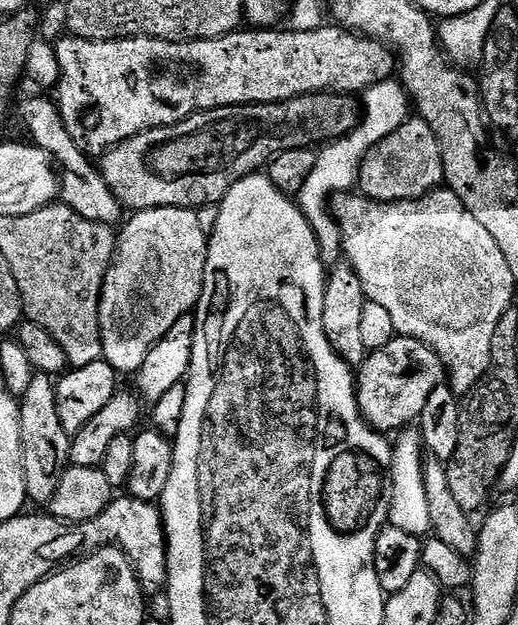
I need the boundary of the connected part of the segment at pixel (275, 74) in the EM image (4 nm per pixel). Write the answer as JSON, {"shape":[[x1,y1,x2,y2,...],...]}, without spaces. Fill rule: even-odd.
{"shape":[[324,23,318,29,287,28,287,33,282,27,250,27,245,31,229,33,216,39,204,39,203,41,165,41,155,37,121,37,115,41,93,41,92,39,80,39,79,37,63,36,54,45,56,59,59,60,59,79,56,86,56,104,58,114,62,117,64,127,68,135,72,135,72,143,80,147,80,151,91,158,101,158,110,149,115,149,120,143,124,143,129,137,143,133,149,129,159,129,165,125,175,125,186,121,193,113,203,113,209,109,220,107,232,107,233,105,259,105,260,103,280,103,288,99,294,99,305,93,345,93,347,95,362,95,367,89,371,89,376,83,384,83,391,80,396,73,396,53,389,45,377,41,375,37,368,37,364,33,356,33,352,29,343,29,337,23]]}

